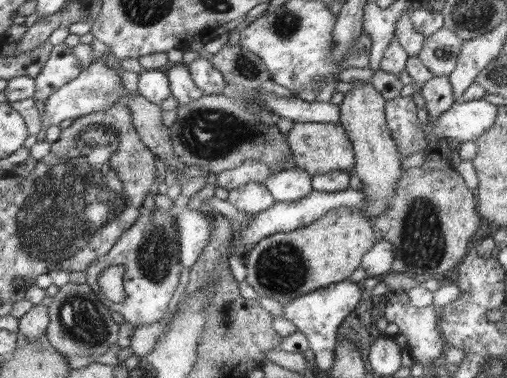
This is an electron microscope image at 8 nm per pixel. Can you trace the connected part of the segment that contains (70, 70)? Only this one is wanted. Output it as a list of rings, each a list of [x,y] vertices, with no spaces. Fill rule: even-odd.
[[[65,43],[55,46],[41,73],[34,79],[36,92],[32,96],[33,100],[47,101],[49,95],[77,78],[81,72],[80,62],[72,48]]]

